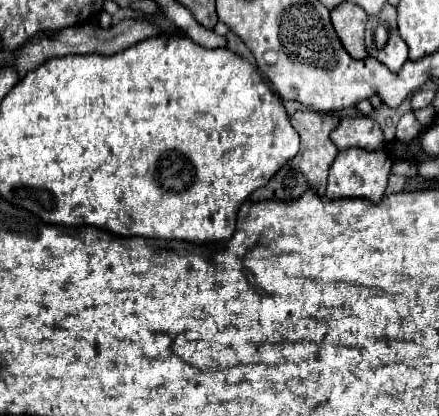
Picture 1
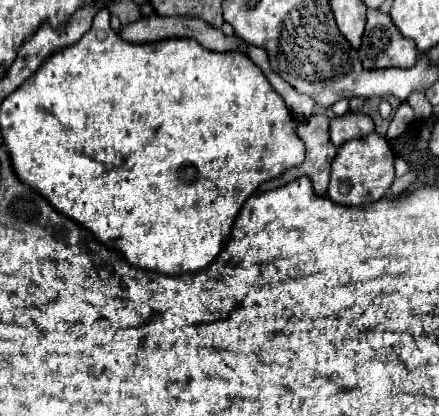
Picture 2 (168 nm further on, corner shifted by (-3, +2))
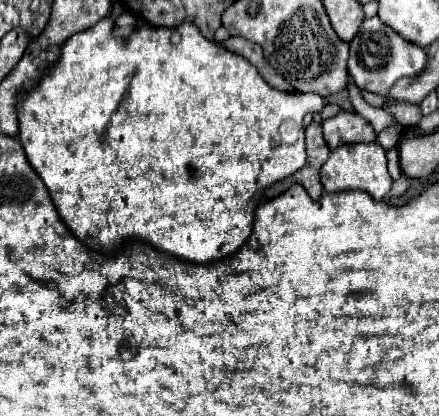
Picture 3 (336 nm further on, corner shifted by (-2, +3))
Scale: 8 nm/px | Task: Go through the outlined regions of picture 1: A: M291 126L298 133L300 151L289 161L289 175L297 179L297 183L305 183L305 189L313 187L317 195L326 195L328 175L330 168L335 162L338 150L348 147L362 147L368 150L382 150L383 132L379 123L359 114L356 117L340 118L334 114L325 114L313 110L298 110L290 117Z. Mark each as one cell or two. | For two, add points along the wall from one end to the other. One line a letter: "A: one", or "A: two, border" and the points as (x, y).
A: two, border (340, 118), (336, 127), (329, 134), (330, 140), (338, 149)

